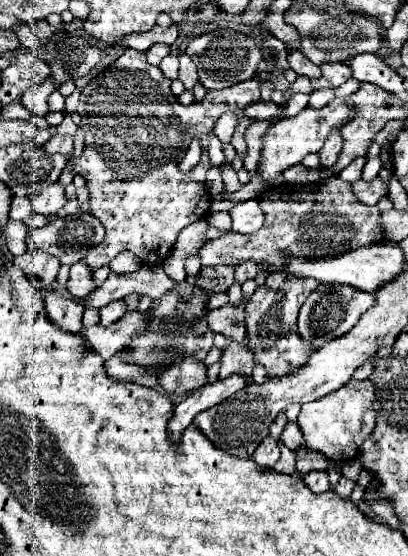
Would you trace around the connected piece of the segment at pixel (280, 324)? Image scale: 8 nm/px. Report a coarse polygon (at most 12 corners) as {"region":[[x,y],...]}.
{"region":[[272,272],[248,302],[254,362],[268,378],[302,368],[296,334],[320,282]]}

